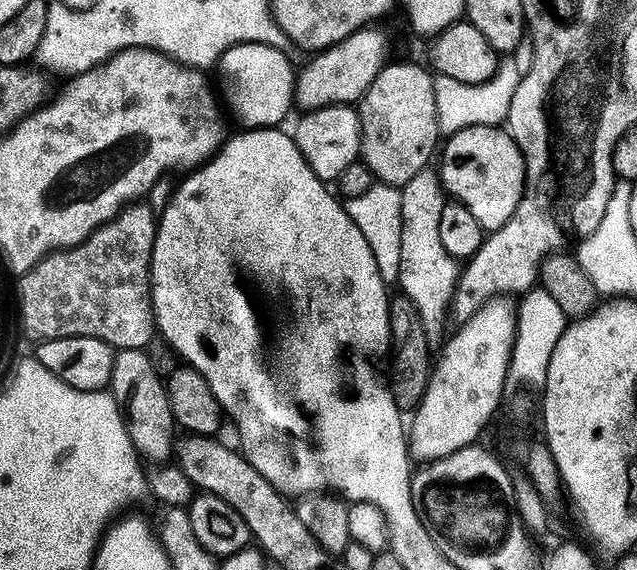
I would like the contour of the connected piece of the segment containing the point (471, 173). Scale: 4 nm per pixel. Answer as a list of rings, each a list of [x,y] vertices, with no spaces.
[[[474,125],[447,136],[443,140],[438,163],[439,159],[440,186],[455,202],[470,209],[474,221],[478,221],[478,225],[483,227],[485,232],[496,231],[502,225],[506,225],[506,221],[510,221],[514,209],[518,209],[518,201],[524,196],[524,152],[521,144],[516,143],[503,126]]]

